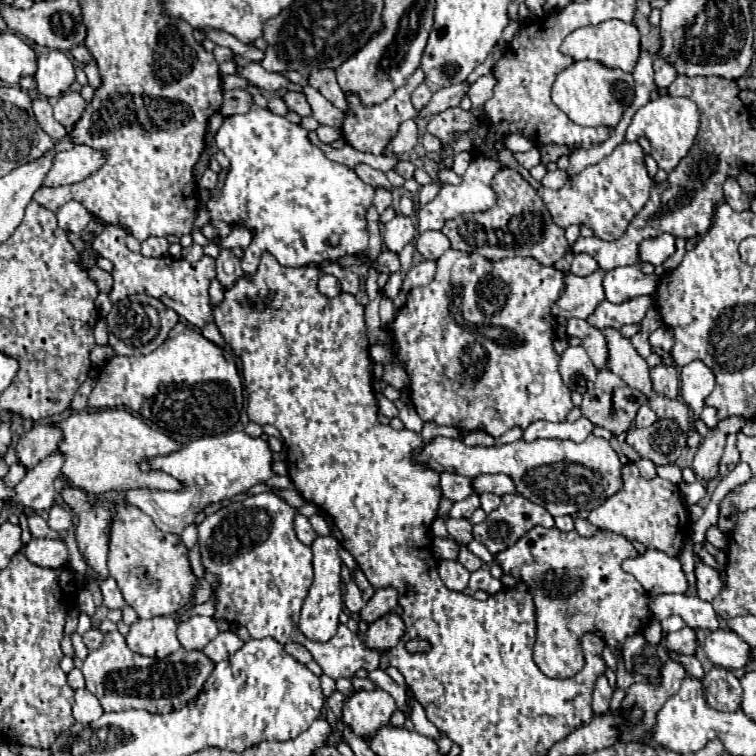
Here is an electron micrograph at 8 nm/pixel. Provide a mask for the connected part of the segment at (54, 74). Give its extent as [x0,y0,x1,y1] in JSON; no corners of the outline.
[36,51,74,99]

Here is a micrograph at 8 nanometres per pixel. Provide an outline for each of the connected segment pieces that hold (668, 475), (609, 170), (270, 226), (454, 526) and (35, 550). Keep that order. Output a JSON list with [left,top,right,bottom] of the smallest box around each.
[[656,465,682,485],[538,143,652,241],[206,105,374,277],[446,519,474,545],[24,539,68,567]]

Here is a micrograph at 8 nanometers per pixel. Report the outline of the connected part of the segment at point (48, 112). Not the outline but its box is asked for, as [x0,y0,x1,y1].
[32,99,66,141]

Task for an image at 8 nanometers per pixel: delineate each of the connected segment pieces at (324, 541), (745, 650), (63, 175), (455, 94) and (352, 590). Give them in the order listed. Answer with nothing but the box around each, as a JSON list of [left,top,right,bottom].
[[300,537,342,643],[704,631,752,669],[44,145,106,187],[418,83,468,117],[344,581,364,613]]

